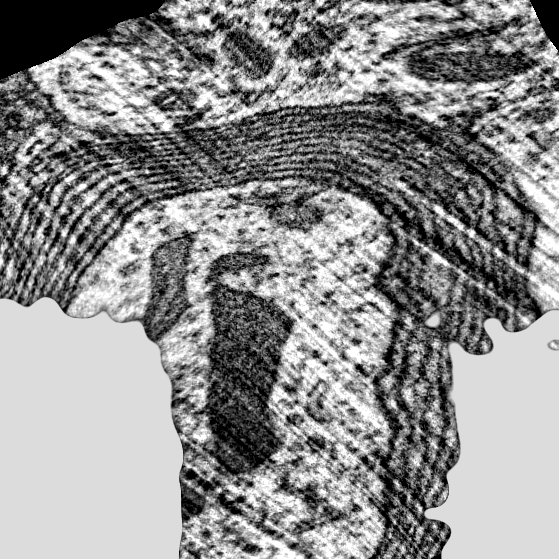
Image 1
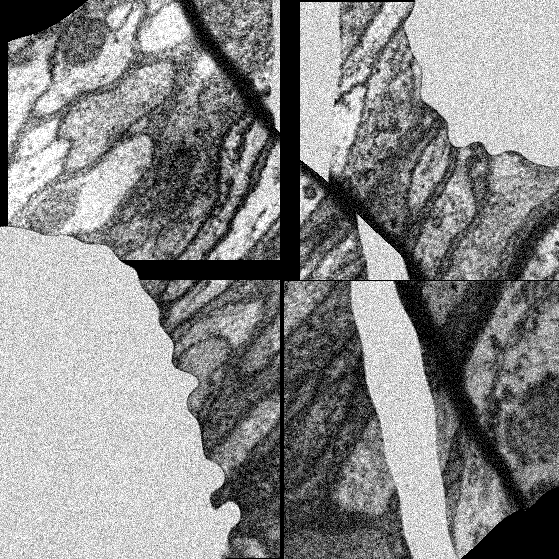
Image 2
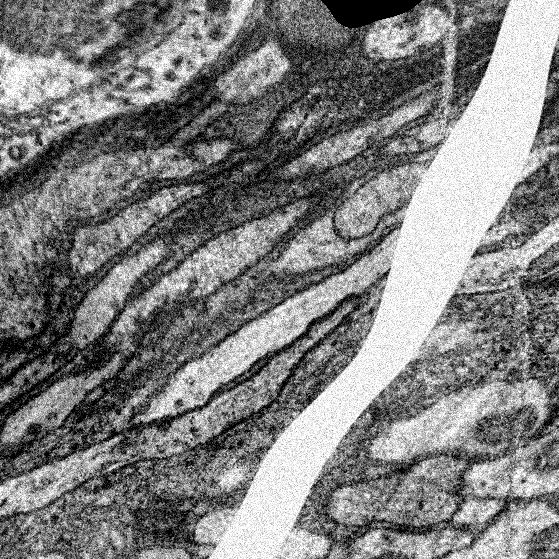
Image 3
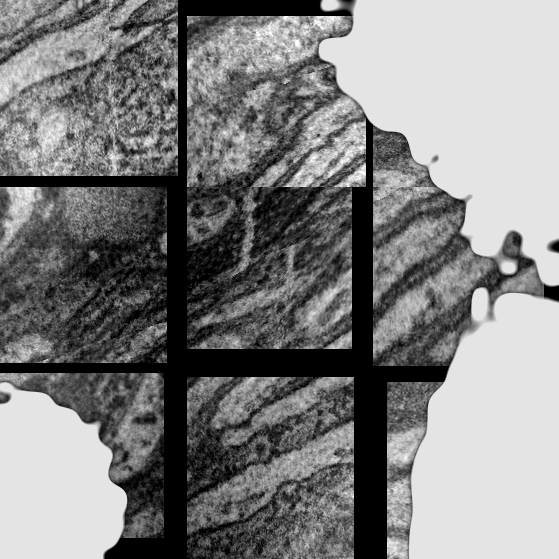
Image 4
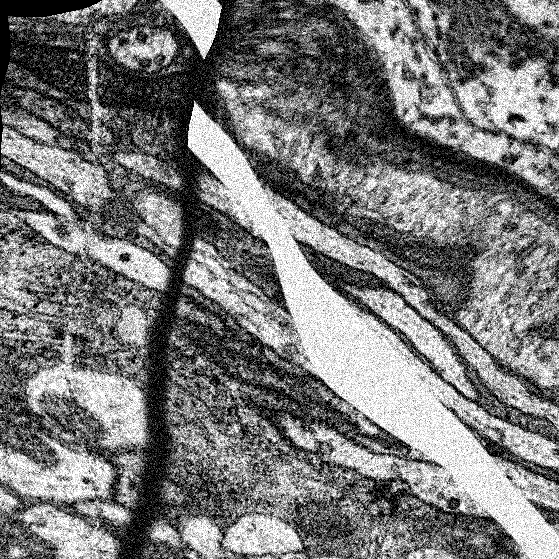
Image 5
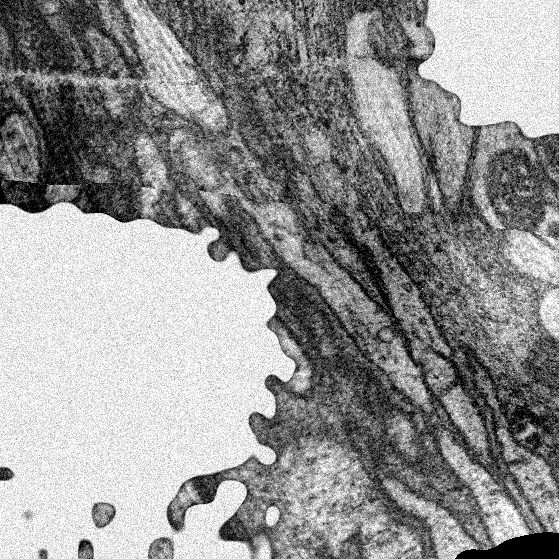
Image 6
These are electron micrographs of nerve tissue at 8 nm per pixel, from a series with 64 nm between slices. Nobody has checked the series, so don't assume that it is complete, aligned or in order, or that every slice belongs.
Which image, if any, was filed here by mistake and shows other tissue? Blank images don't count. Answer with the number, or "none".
1

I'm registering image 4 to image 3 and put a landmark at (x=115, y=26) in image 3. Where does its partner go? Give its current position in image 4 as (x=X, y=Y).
(x=105, y=402)

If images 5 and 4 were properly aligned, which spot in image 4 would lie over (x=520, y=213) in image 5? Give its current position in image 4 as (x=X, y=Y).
(x=210, y=49)

